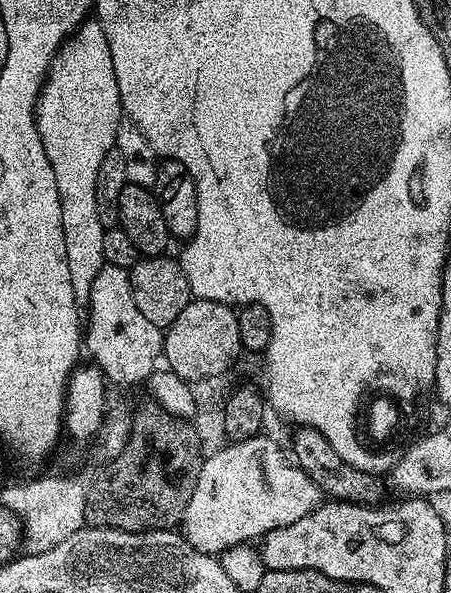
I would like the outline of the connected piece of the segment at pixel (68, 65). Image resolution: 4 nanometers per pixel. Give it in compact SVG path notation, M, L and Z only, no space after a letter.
M88 19L63 42L63 46L59 48L58 53L51 60L47 78L43 80L43 89L39 93L39 98L35 104L37 131L41 135L41 143L45 147L45 155L49 155L49 167L53 167L53 179L57 179L57 195L61 199L61 227L65 231L65 259L69 259L69 283L73 283L75 303L80 307L86 306L87 297L93 287L93 279L97 279L97 275L103 270L105 264L103 252L101 251L101 239L103 238L104 228L101 223L101 215L97 215L97 171L101 168L101 159L105 159L108 151L115 147L117 127L120 121L124 120L124 117L125 114L121 107L121 95L117 91L117 75L113 75L113 55L109 55L109 39L105 39L105 31L99 21Z

